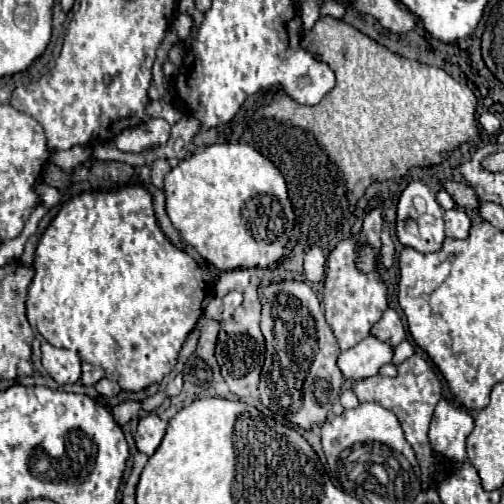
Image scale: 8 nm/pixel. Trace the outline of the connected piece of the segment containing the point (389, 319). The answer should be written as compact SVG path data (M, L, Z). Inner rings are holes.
M386 309L384 317L376 325L372 325L370 335L374 335L376 339L388 343L394 349L394 347L398 347L404 341L406 331L404 331L400 315L394 309Z

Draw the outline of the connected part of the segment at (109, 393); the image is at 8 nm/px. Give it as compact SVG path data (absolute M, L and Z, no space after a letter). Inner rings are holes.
M100 379L96 385L94 385L94 389L100 393L100 395L106 395L106 397L114 397L114 395L118 395L120 393L120 385L118 383L114 383L114 381L110 381L110 379Z

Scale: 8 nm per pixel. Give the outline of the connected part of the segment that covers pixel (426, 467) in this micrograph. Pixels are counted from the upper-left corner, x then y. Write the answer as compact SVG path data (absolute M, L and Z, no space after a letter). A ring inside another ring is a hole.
M414 355L406 363L402 363L398 367L398 377L364 379L360 383L354 383L352 389L354 389L354 393L358 395L360 401L376 401L376 403L388 407L390 411L394 411L398 415L398 419L400 419L400 423L404 427L406 439L414 447L416 457L420 459L422 481L424 483L432 483L430 475L436 469L436 459L434 459L432 447L428 443L428 425L432 421L434 407L440 401L440 381L438 381L436 373L430 369L430 365L420 355Z

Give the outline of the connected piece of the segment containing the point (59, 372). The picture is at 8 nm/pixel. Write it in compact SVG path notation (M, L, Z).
M44 341L41 353L42 365L56 383L64 385L64 383L76 383L80 379L80 357L74 351L58 349Z

